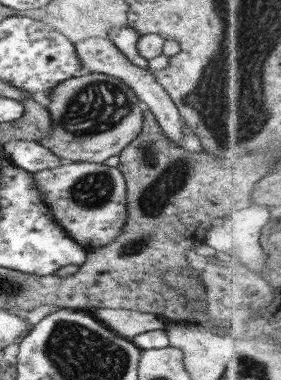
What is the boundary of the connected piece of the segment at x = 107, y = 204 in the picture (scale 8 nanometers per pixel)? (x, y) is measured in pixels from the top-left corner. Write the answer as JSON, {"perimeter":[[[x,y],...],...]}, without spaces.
{"perimeter":[[[61,163],[60,166],[32,172],[34,189],[48,207],[56,226],[85,251],[114,241],[127,221],[125,181],[120,170],[105,163]]]}

